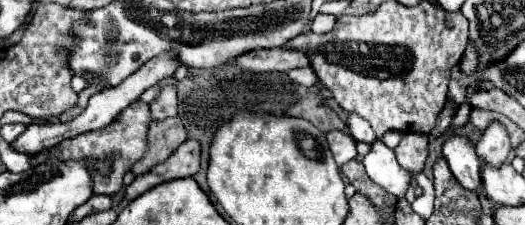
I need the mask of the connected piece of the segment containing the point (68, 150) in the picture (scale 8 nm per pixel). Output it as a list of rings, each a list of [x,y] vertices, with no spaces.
[[[134,102],[126,110],[122,110],[118,122],[112,122],[110,126],[106,126],[102,130],[94,130],[94,132],[88,132],[88,134],[80,134],[78,138],[72,138],[72,140],[66,140],[66,142],[58,144],[54,148],[54,152],[52,152],[52,156],[50,156],[48,162],[58,162],[58,160],[90,160],[90,158],[98,158],[98,156],[104,156],[108,152],[114,152],[116,154],[116,160],[114,160],[112,174],[110,176],[96,176],[94,178],[94,192],[96,194],[114,196],[114,194],[118,194],[122,190],[124,174],[146,152],[148,126],[150,126],[150,108],[148,108],[148,104]]]

